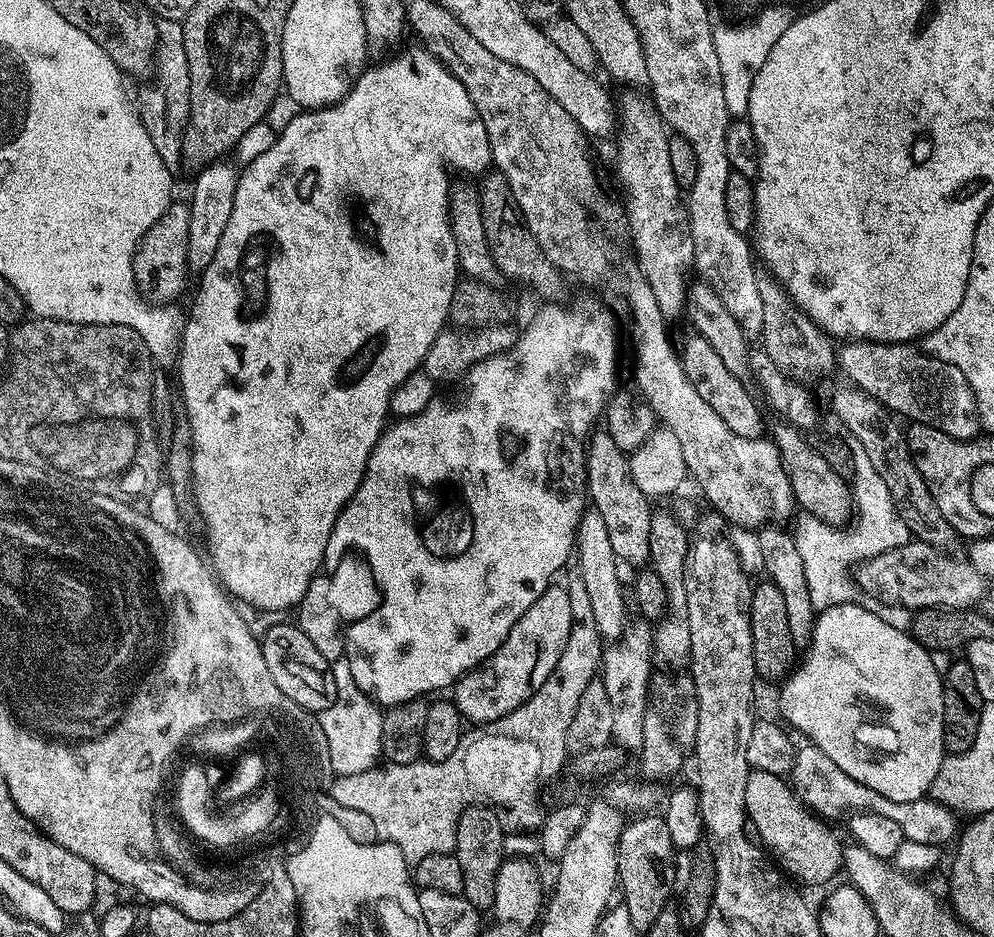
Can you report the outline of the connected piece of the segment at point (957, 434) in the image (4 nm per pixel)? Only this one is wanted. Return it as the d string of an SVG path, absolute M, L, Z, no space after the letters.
M853 340L839 349L838 368L861 392L872 396L897 417L905 416L905 421L934 426L956 440L969 440L977 435L976 396L970 382L966 382L966 374L958 366L942 362L911 343Z

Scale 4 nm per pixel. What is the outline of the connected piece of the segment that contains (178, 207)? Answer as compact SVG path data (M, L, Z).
M173 202L167 210L146 230L146 234L136 243L136 253L132 259L132 273L136 279L136 290L145 302L153 306L168 306L180 296L184 282L190 278L187 266L187 238L190 230L190 214L187 203Z

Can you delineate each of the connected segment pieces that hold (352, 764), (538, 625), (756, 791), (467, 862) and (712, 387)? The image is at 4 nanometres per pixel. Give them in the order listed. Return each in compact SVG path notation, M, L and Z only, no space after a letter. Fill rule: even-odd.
M346 656L331 663L335 674L335 701L319 713L320 725L327 738L331 768L335 775L361 773L377 765L383 753L384 718L381 707L368 695L350 673Z
M550 586L514 622L514 630L506 634L502 646L494 650L489 660L482 661L466 675L461 676L454 685L454 703L465 721L473 720L473 725L488 724L491 720L502 718L510 710L522 706L550 678L566 642L570 638L572 615L570 614L570 594L567 587Z
M755 768L748 773L746 780L745 815L756 830L755 835L759 841L770 847L769 853L777 860L779 867L787 870L798 880L808 884L822 884L832 879L843 867L844 844L834 834L833 830L821 817L817 816L811 809L805 807L797 794L793 791L791 783L784 777L780 778L779 773L771 769Z
M473 804L458 818L456 827L456 851L458 863L462 866L462 895L482 914L496 906L496 871L503 866L506 835L499 825L498 814L491 807Z
M695 334L689 336L689 340L684 344L684 354L682 350L682 363L686 378L690 378L694 390L702 394L703 400L710 402L710 407L717 412L718 418L722 418L722 422L726 422L726 426L730 426L734 434L742 434L742 438L763 437L764 416L756 405L757 397L748 393L749 385L744 385L740 381L743 379L727 368L726 362L722 362L722 357L714 351L710 342L706 342L706 338Z

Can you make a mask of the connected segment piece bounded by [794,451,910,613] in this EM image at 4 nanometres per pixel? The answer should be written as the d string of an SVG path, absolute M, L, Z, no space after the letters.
M863 451L854 458L854 474L850 487L856 517L847 530L831 528L826 522L810 515L805 515L804 521L794 528L798 554L802 554L802 566L806 566L810 602L816 608L817 613L825 612L830 606L851 604L857 599L858 589L850 577L850 569L854 565L891 548L907 544L910 540L906 522L902 522L890 498L890 490L886 490L886 482L882 482L882 474L874 470L870 457Z

